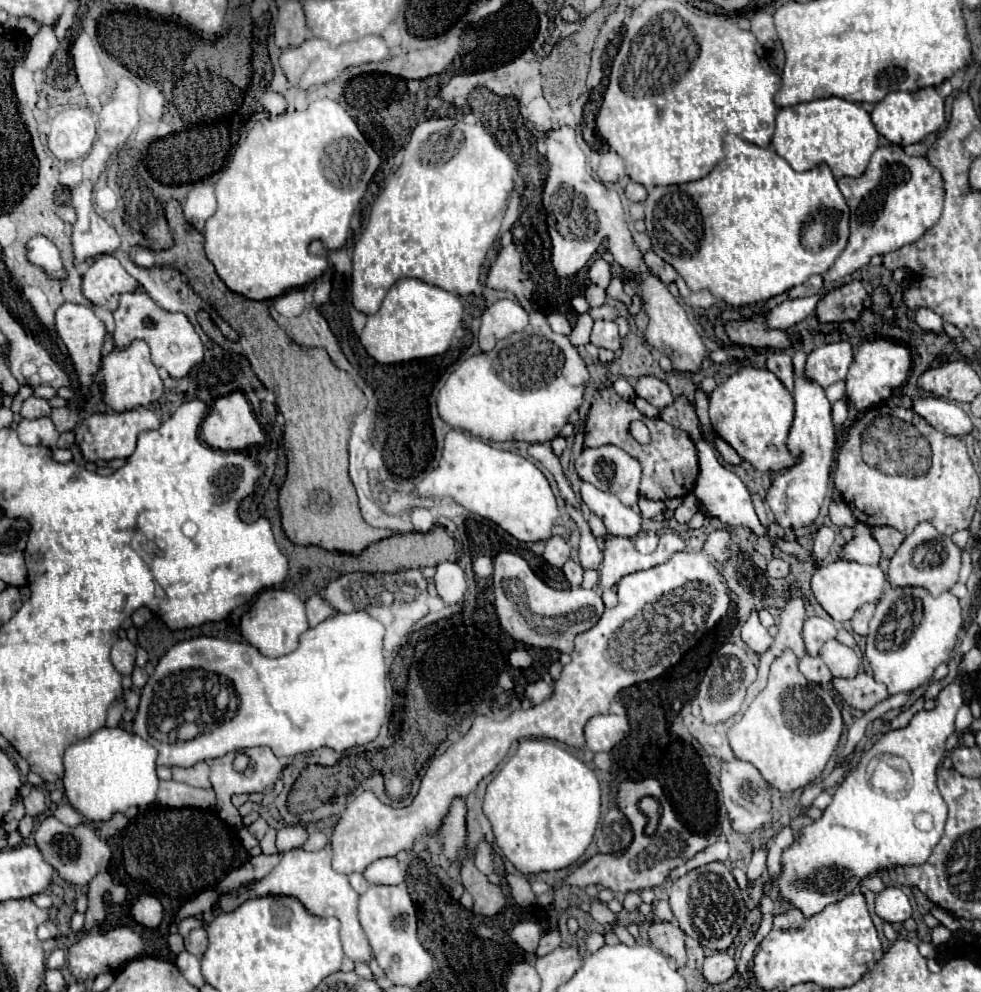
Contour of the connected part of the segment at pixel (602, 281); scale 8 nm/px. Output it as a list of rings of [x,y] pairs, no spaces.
[[[598,258],[590,270],[588,270],[588,276],[590,276],[590,282],[600,286],[600,288],[606,288],[608,282],[610,282],[610,264],[604,262],[602,258]]]

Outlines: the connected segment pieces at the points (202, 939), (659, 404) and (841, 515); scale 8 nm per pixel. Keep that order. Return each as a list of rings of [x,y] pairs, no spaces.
[[[204,928],[192,930],[192,932],[188,934],[188,938],[184,938],[184,944],[186,944],[186,950],[188,950],[190,954],[194,954],[196,958],[202,958],[202,954],[204,954],[206,948],[208,948],[206,930],[204,930]]]
[[[656,376],[638,378],[634,390],[636,390],[636,396],[648,400],[656,408],[664,408],[664,406],[674,402],[668,384],[664,380],[660,380],[660,378],[656,378]]]
[[[832,500],[832,504],[830,504],[830,518],[832,518],[832,522],[840,528],[840,526],[844,526],[846,522],[850,522],[848,526],[854,526],[854,522],[856,522],[856,518],[850,514],[848,516],[848,506],[844,506],[844,504],[840,504],[840,502],[836,502],[836,500]]]

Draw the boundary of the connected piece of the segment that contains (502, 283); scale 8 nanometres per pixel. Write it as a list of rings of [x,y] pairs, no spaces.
[[[508,244],[498,252],[498,258],[486,280],[488,288],[512,292],[520,302],[534,292],[534,284],[522,274],[522,260],[516,244]]]

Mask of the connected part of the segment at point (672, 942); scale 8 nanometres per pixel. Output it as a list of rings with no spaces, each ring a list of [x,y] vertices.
[[[654,922],[648,928],[648,938],[650,942],[660,948],[666,956],[674,958],[678,966],[686,964],[686,952],[684,952],[684,932],[674,926],[674,924],[664,924],[664,922]]]

